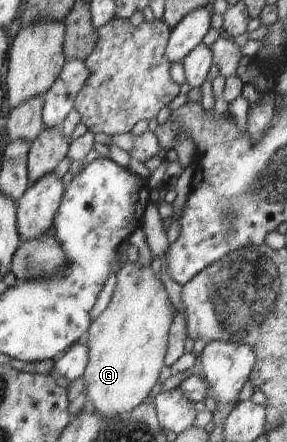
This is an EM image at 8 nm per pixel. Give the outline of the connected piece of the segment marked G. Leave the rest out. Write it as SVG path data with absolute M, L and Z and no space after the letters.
M126 262L117 271L117 281L111 301L104 311L90 324L86 345L89 347L89 364L85 375L88 407L105 418L129 412L149 397L164 367L167 352L169 327L173 311L158 274L152 266L140 262Z

